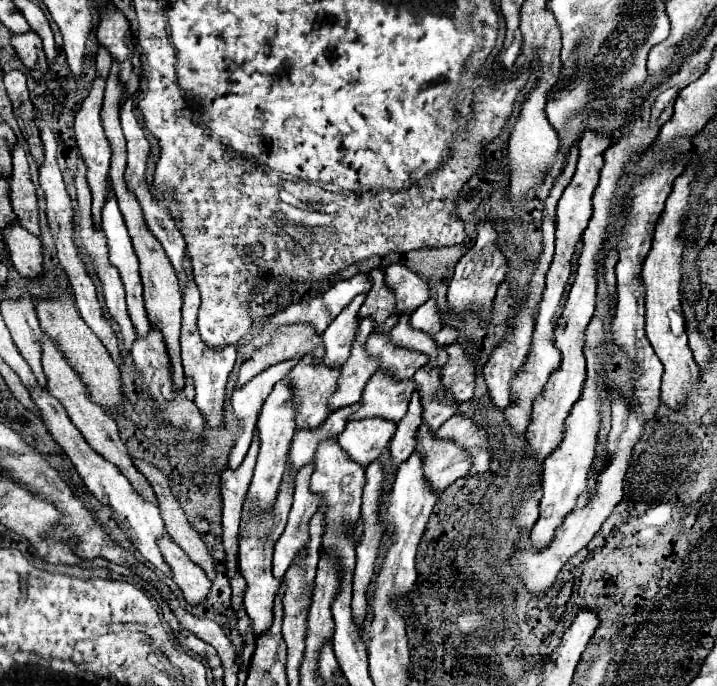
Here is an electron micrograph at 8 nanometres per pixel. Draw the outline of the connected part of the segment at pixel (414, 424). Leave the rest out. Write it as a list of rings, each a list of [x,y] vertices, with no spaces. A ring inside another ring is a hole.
[[[413,392],[411,402],[409,402],[409,410],[407,410],[405,418],[397,424],[397,432],[389,444],[393,466],[399,466],[403,460],[407,460],[413,454],[417,430],[421,424],[421,412],[423,412],[423,408],[421,408],[421,400],[419,400],[419,392]]]

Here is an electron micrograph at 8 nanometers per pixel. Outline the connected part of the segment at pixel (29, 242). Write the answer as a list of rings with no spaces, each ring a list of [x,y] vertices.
[[[11,224],[3,230],[9,262],[13,268],[29,280],[35,280],[43,274],[43,244],[37,236],[23,230],[19,224]]]

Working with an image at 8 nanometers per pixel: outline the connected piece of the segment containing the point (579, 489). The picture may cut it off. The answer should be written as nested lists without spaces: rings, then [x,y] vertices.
[[[593,318],[589,328],[587,328],[587,344],[585,344],[585,358],[587,358],[587,380],[583,384],[583,392],[579,396],[579,402],[573,404],[565,426],[563,426],[563,440],[557,446],[557,450],[553,450],[545,462],[543,462],[543,498],[539,504],[541,516],[537,520],[537,524],[531,530],[531,542],[537,548],[543,548],[551,542],[555,530],[559,528],[559,524],[563,522],[563,518],[575,508],[577,498],[583,494],[583,490],[587,488],[587,474],[591,470],[591,462],[595,458],[595,444],[597,444],[597,430],[599,430],[599,394],[597,394],[597,362],[599,362],[599,348],[605,344],[603,342],[603,332],[605,332],[605,324],[601,318]]]

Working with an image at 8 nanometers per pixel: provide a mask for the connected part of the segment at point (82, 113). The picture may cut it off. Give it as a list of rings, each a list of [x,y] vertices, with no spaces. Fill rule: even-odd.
[[[99,46],[99,52],[97,52],[97,76],[95,76],[95,82],[93,82],[93,88],[89,90],[87,98],[81,102],[81,108],[75,116],[75,140],[77,140],[77,146],[87,162],[87,182],[89,182],[89,188],[93,192],[93,220],[95,220],[95,228],[101,228],[101,208],[107,200],[107,178],[109,178],[109,158],[111,158],[111,146],[107,144],[107,138],[105,138],[105,132],[103,132],[103,126],[101,126],[101,108],[103,108],[103,92],[105,92],[105,80],[107,80],[107,74],[109,74],[109,68],[113,64],[113,58],[109,54],[109,50],[105,46]]]

